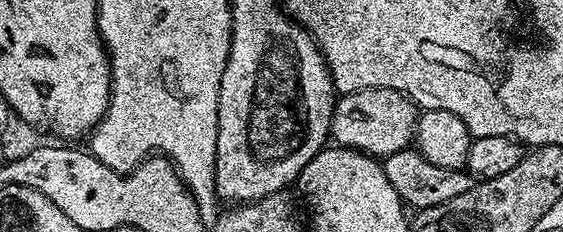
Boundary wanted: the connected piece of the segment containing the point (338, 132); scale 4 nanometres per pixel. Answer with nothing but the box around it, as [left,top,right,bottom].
[331,87,418,157]

